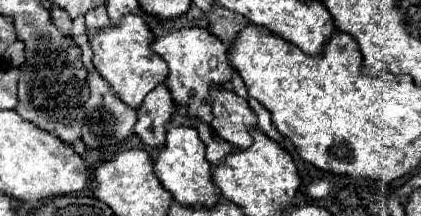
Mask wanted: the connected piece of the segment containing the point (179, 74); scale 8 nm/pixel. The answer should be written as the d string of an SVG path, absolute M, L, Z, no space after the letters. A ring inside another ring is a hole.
M182 27L168 35L162 35L150 43L152 51L156 51L168 63L168 79L166 85L176 103L184 103L188 107L190 117L198 117L200 121L210 125L212 105L210 105L210 85L224 85L232 77L232 67L228 63L228 45L202 27Z

